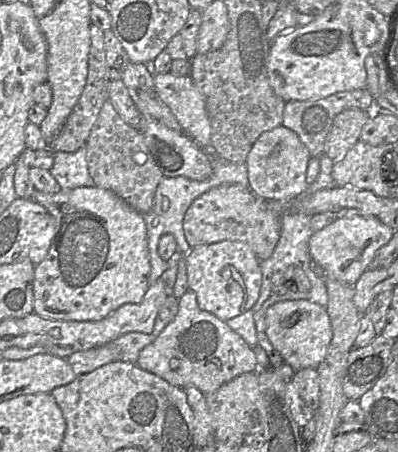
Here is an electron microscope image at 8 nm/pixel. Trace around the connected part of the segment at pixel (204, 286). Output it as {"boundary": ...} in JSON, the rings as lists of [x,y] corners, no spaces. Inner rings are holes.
{"boundary":[[[223,240],[211,244],[199,245],[185,254],[189,289],[197,297],[201,310],[208,311],[222,321],[241,315],[254,306],[260,295],[263,282],[260,261],[251,247],[241,241]]]}

